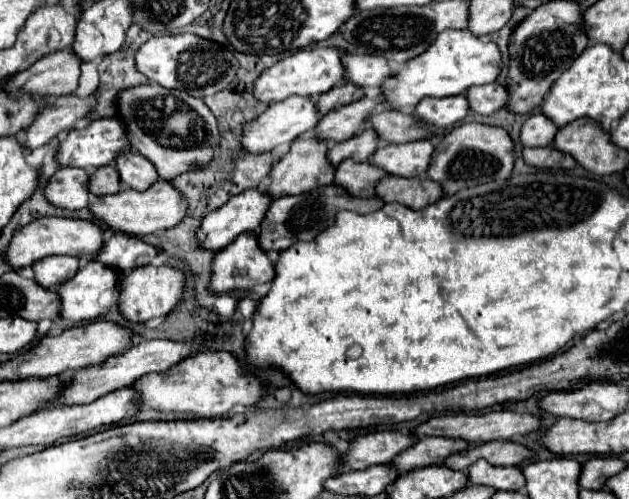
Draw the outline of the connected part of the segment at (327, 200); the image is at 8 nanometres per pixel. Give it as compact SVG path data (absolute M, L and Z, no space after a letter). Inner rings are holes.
M326 185L326 187L320 187L320 189L304 193L304 195L286 195L286 197L272 201L272 205L268 207L268 213L256 233L258 245L266 253L278 253L278 251L292 247L298 241L312 241L320 233L320 229L326 229L334 223L334 215L338 211L348 209L348 211L356 211L358 215L368 215L368 213L378 211L382 205L384 203L376 197L358 199L358 197L348 195L344 189L340 189L336 185Z

